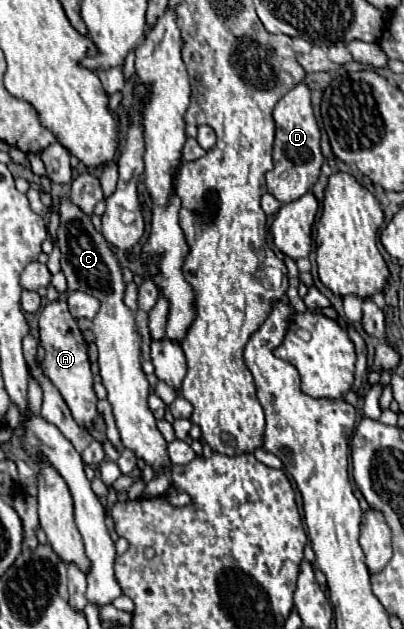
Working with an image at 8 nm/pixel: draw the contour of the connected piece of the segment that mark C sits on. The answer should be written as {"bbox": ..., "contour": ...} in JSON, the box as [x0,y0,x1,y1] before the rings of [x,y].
{"bbox":[57,198,169,472],"contour":[[[69,198],[59,202],[61,224],[57,228],[57,244],[61,250],[61,270],[67,278],[67,286],[73,292],[87,292],[101,302],[99,312],[93,318],[95,344],[99,348],[99,368],[103,386],[107,388],[107,400],[113,406],[115,422],[125,448],[133,448],[137,458],[145,460],[157,472],[163,466],[169,466],[167,442],[155,426],[153,412],[147,406],[149,382],[141,368],[141,336],[137,332],[135,316],[125,306],[125,282],[117,256],[111,252],[109,242],[103,234],[91,224],[91,218]]]}

